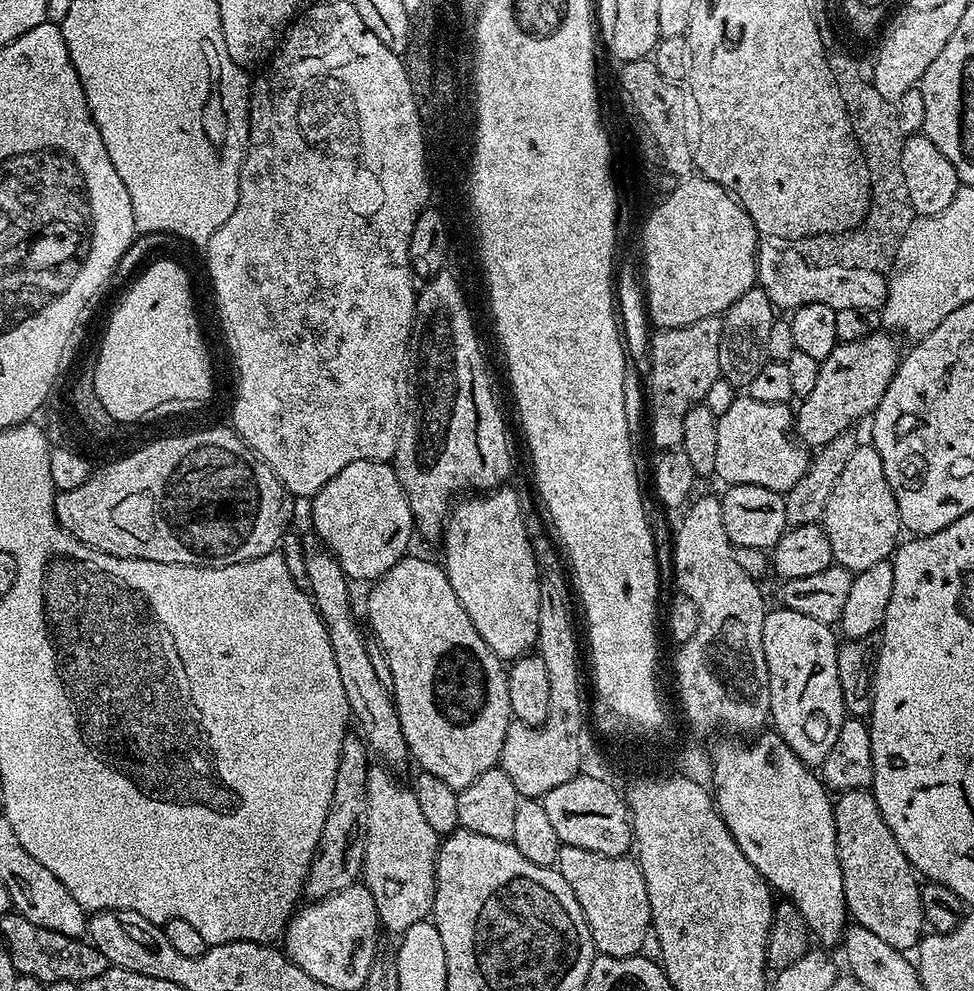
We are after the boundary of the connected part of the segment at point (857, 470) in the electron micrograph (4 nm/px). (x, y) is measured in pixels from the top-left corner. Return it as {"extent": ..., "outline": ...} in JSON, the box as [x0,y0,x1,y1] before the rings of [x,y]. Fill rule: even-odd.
{"extent":[822,443,902,574],"outline":[[[861,443],[854,450],[854,454],[850,454],[846,470],[838,474],[838,482],[834,482],[834,490],[826,502],[822,526],[826,530],[826,538],[830,538],[833,561],[853,574],[870,570],[870,566],[888,560],[895,553],[898,541],[901,539],[900,532],[902,533],[898,502],[894,502],[894,490],[890,490],[890,482],[886,482],[886,470],[882,468],[882,458],[878,456],[878,450],[873,448],[871,443]]]}

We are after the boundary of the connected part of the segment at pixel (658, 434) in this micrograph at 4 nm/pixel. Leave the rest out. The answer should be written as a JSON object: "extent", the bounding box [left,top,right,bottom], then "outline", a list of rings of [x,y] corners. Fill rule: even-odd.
{"extent":[648,316,723,450],"outline":[[[720,316],[698,318],[698,322],[690,322],[690,326],[662,328],[653,331],[648,345],[648,432],[652,435],[652,444],[656,450],[676,450],[682,445],[682,422],[686,422],[686,414],[695,404],[706,398],[710,386],[721,379],[718,366],[718,342],[722,342],[723,319]]]}

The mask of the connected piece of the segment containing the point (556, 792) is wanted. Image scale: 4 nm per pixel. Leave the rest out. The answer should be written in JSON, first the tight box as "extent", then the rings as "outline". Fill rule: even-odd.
{"extent":[541,773,633,856],"outline":[[[580,773],[570,781],[548,791],[542,797],[541,804],[550,817],[550,822],[554,825],[554,831],[557,832],[561,845],[582,846],[582,850],[594,850],[594,854],[606,854],[607,856],[625,855],[633,847],[632,817],[628,814],[627,803],[621,791],[619,794],[615,786],[615,783]]]}

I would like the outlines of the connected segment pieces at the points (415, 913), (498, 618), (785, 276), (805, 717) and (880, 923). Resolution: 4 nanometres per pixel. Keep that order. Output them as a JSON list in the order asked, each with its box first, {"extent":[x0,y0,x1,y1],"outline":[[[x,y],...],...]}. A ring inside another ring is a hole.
[{"extent":[362,766,441,934],"outline":[[[372,766],[366,782],[369,809],[366,813],[366,842],[362,883],[374,894],[381,925],[393,934],[406,931],[414,922],[429,919],[435,906],[436,854],[441,837],[426,822],[411,787],[396,780],[397,773]]]},{"extent":[442,486,540,662],"outline":[[[501,486],[477,496],[480,496],[477,500],[461,499],[451,509],[442,533],[442,567],[448,575],[450,586],[454,586],[454,594],[458,594],[458,602],[462,602],[462,610],[466,610],[470,622],[474,622],[474,630],[482,634],[482,642],[486,642],[486,646],[490,646],[490,650],[494,650],[501,660],[511,662],[529,655],[537,647],[540,638],[540,568],[536,564],[532,539],[528,537],[524,525],[526,509],[520,505],[519,494],[512,486]]]},{"extent":[756,238,888,310],"outline":[[[771,238],[759,245],[756,254],[756,278],[758,287],[770,298],[773,309],[795,310],[803,304],[822,302],[838,310],[879,310],[888,297],[888,276],[883,271],[854,268],[850,264],[811,262],[807,264],[805,253],[792,246],[785,246]]]},{"extent":[762,607,846,766],"outline":[[[773,607],[765,611],[762,622],[762,650],[766,658],[766,670],[770,678],[770,724],[780,735],[782,742],[798,754],[803,764],[820,766],[823,760],[838,741],[846,719],[844,703],[842,702],[842,682],[838,682],[838,639],[837,633],[818,618],[810,618],[806,614],[798,614],[798,610]]]},{"extent":[833,789,926,952],"outline":[[[869,789],[843,791],[833,805],[836,846],[842,866],[843,894],[853,921],[903,952],[915,949],[926,925],[921,906],[920,882],[912,864],[886,826]]]}]

